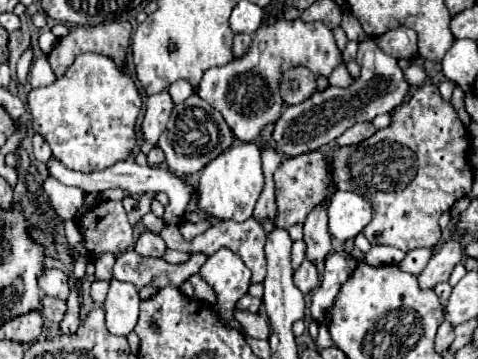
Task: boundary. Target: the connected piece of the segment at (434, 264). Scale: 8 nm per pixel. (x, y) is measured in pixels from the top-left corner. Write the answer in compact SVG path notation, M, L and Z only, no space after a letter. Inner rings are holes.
M450 239L446 241L428 261L426 269L418 275L418 283L420 287L432 289L436 283L440 281L448 281L450 273L454 271L454 267L460 263L462 259L462 245L460 239Z

